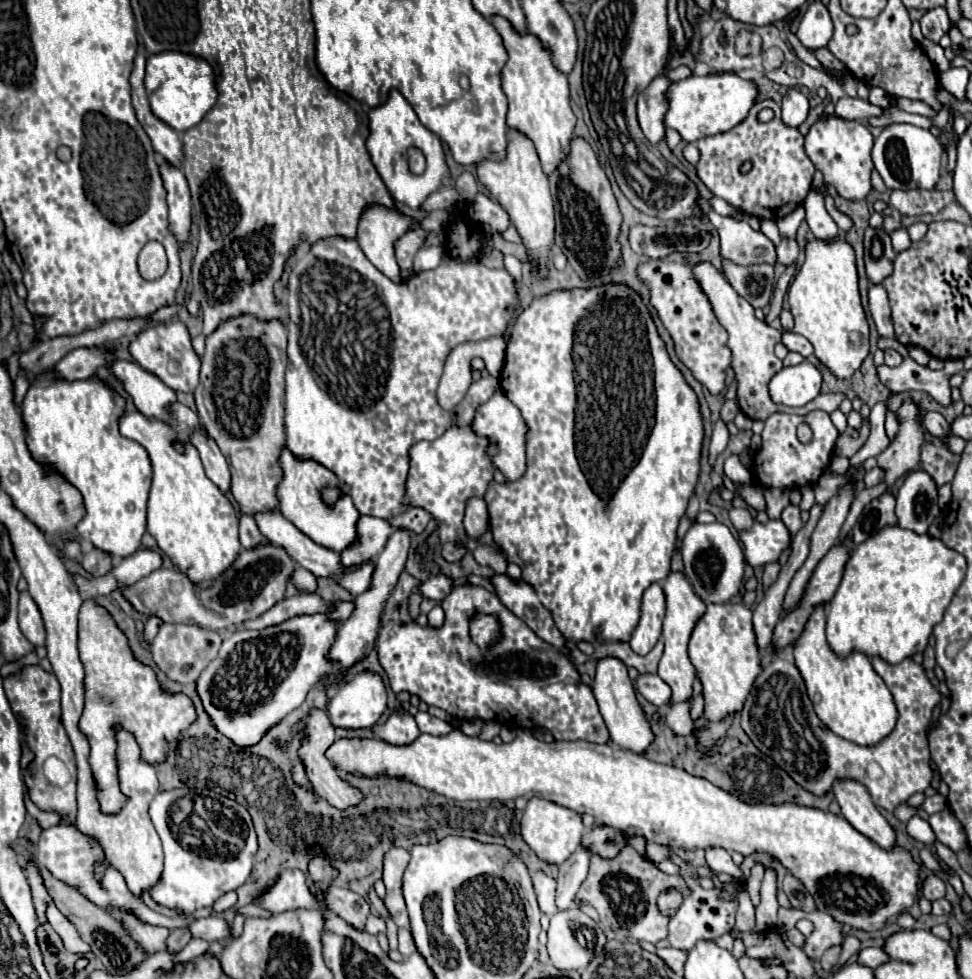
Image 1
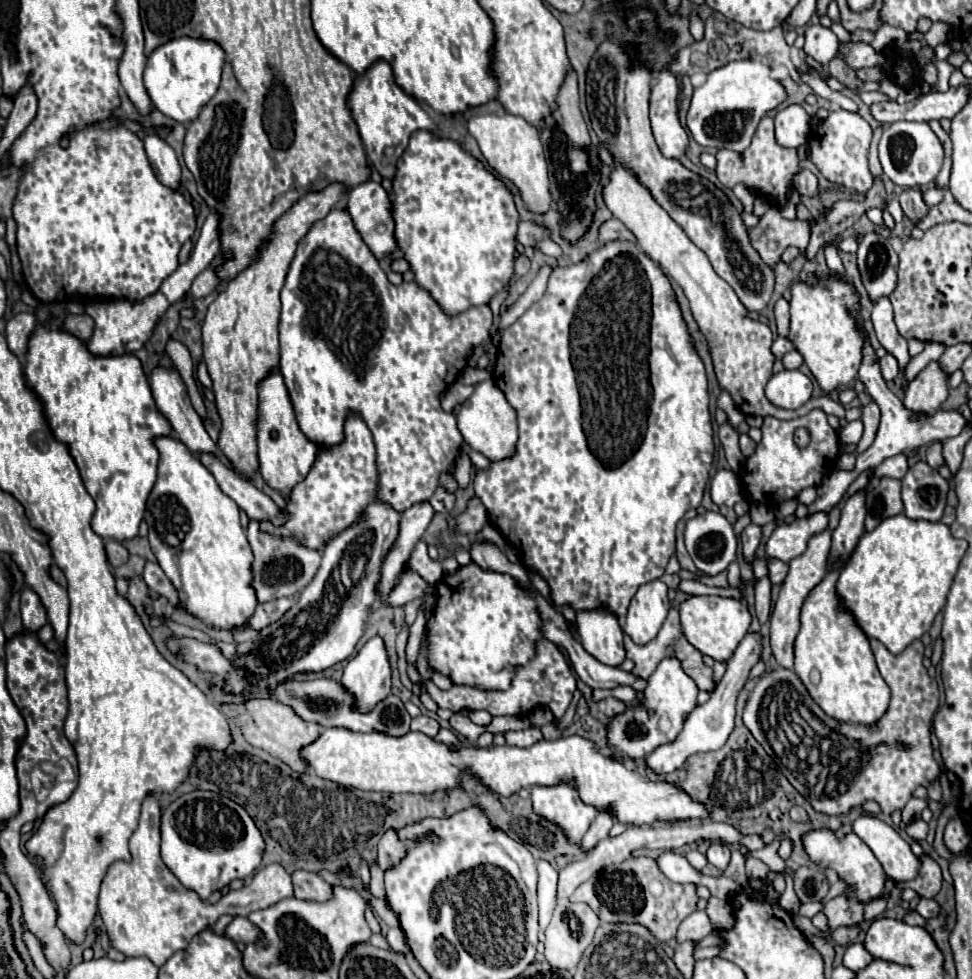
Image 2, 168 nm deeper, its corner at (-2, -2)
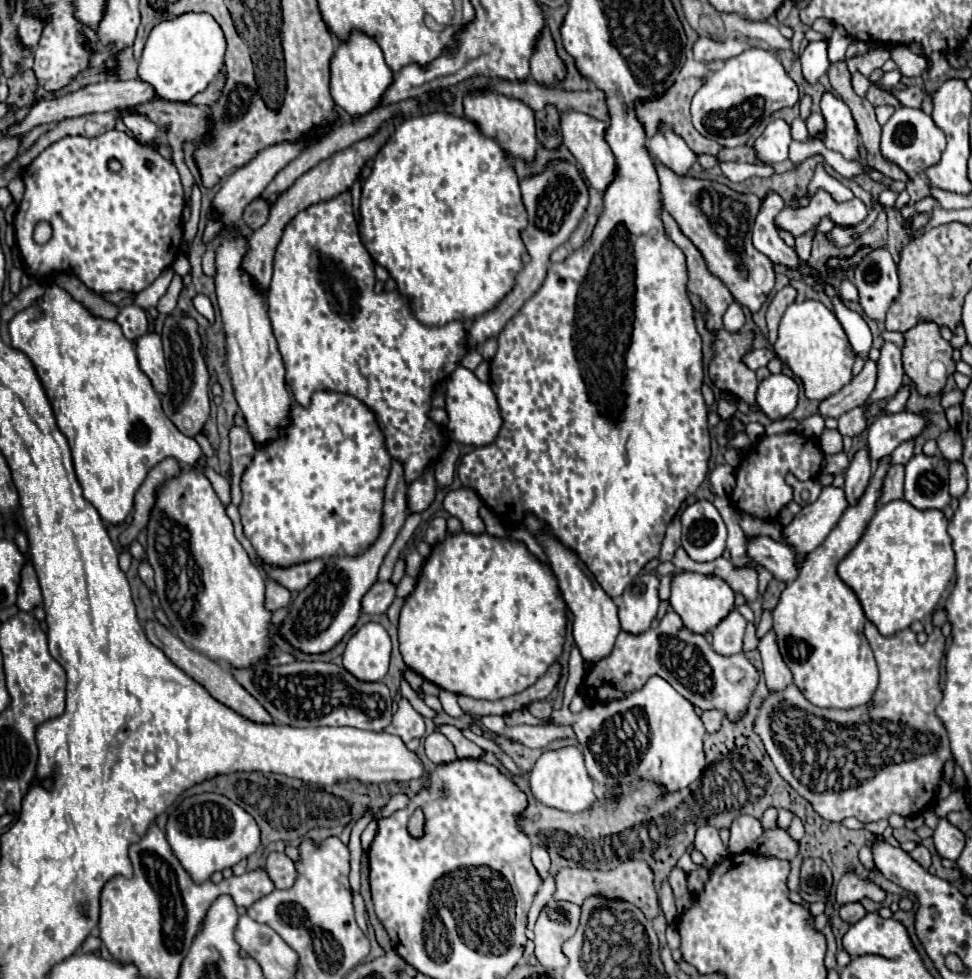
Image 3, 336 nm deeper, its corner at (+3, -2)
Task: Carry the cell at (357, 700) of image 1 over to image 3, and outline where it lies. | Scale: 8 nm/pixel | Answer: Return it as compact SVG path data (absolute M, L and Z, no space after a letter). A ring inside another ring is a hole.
M365 624L351 636L343 654L343 668L361 682L381 682L389 668L391 640L381 624Z

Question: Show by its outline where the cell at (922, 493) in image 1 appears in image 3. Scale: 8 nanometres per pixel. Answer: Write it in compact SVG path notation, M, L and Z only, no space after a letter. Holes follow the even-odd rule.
M917 454L905 466L905 496L917 510L943 510L951 502L947 460Z

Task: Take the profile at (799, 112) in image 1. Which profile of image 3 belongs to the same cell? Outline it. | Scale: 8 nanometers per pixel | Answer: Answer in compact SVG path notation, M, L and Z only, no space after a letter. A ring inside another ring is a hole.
M777 118L777 120L769 122L765 132L755 140L757 158L761 162L769 162L769 164L783 162L783 160L787 160L789 144L791 144L791 128L785 120Z

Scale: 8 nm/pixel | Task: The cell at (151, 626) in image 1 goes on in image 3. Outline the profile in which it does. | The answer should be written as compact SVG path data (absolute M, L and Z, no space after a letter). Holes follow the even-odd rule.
M141 562L141 566L139 566L139 576L141 576L141 580L145 582L145 586L149 588L149 592L155 592L155 582L153 582L153 570L151 570L151 566L149 566L147 562Z

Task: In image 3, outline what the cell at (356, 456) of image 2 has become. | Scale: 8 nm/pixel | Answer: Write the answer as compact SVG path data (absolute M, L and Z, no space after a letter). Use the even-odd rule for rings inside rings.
M315 392L307 408L293 406L291 426L283 430L277 442L255 450L255 458L241 478L243 500L239 512L245 536L257 554L275 566L329 558L337 552L361 552L381 528L381 496L389 470L391 458L385 452L383 434L373 412L349 394Z

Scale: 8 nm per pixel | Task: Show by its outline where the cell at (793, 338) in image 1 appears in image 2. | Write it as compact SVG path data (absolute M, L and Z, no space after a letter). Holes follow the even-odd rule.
M776 338L770 350L774 352L774 356L776 356L776 360L780 360L780 358L782 358L782 356L784 356L786 352L790 352L790 350L794 350L794 346L792 346L792 342L790 342L788 338Z

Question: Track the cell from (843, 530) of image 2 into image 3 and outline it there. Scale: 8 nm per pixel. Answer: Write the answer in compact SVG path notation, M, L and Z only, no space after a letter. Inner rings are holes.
M859 450L845 472L845 496L849 506L855 506L865 494L871 480L871 462L867 450Z

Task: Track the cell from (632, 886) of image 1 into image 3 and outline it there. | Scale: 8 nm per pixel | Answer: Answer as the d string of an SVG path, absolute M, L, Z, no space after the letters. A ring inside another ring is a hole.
M627 860L621 862L613 870L585 870L585 868L561 868L557 872L557 892L555 900L567 900L573 904L583 906L583 902L589 896L599 896L605 900L625 900L635 904L649 920L657 918L661 908L659 908L659 898L657 898L657 888L653 882L653 870L645 860Z

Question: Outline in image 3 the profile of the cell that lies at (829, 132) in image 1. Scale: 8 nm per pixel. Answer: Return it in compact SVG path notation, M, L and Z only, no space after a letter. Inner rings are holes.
M825 94L821 100L821 112L825 118L823 144L829 150L839 152L845 160L857 160L861 156L861 138L849 106L841 98Z

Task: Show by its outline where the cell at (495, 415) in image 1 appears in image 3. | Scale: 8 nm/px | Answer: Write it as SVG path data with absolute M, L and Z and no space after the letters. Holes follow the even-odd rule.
M459 366L457 372L453 372L453 376L449 376L447 380L447 406L445 406L447 414L449 414L449 436L465 446L489 446L497 440L499 430L503 426L503 418L501 418L501 410L497 404L497 398L491 390L491 386L487 382L481 382L471 370Z

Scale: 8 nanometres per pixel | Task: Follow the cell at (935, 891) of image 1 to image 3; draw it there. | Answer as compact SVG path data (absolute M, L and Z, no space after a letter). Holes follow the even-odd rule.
M917 846L917 848L911 852L911 858L913 858L915 862L919 862L925 870L929 870L929 866L931 866L931 854L929 854L929 850L927 850L925 846Z

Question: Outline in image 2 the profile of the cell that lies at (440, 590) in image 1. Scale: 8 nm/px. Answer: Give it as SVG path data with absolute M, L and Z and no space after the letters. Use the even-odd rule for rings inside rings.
M406 570L406 572L400 576L398 584L390 590L388 600L384 602L384 606L404 606L406 602L420 598L420 596L424 594L424 588L426 588L426 586L428 586L428 584L426 584L416 572Z

